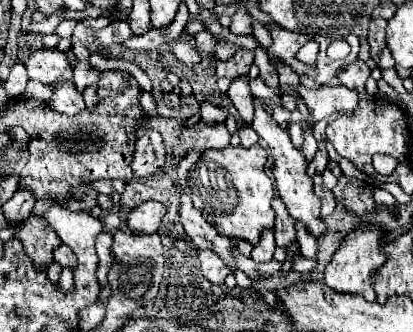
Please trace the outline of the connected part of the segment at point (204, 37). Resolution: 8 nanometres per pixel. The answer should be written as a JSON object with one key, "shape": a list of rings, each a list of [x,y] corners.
{"shape":[[[204,29],[198,32],[196,35],[194,35],[193,40],[194,42],[196,42],[196,46],[199,49],[202,49],[207,53],[213,54],[215,39],[208,30]]]}

